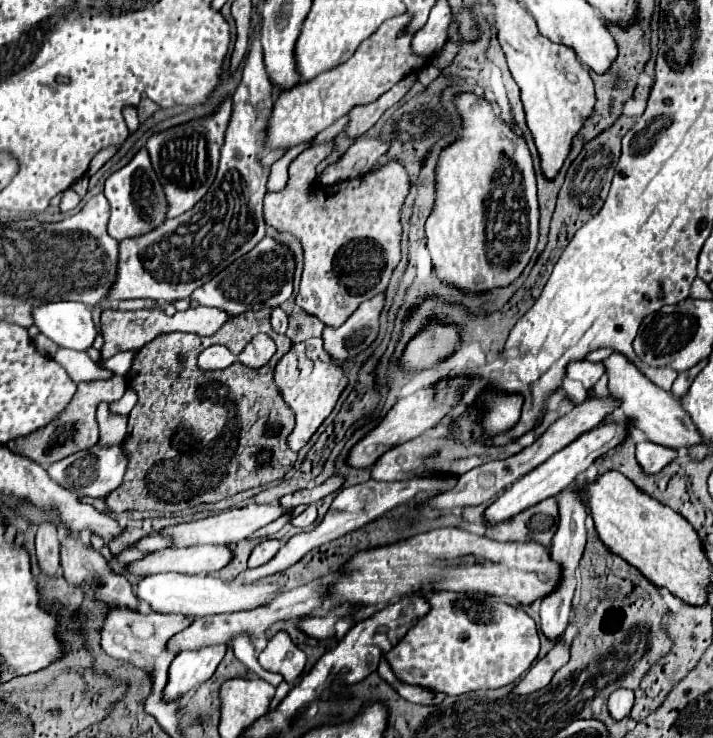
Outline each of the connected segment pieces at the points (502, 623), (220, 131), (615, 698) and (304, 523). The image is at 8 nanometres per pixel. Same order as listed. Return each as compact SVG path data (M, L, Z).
M433 592L427 596L431 610L409 632L383 654L393 674L405 682L423 686L431 692L443 692L447 696L459 696L473 690L501 688L515 682L539 654L539 634L533 618L521 608L513 608L505 602L487 602L481 594L465 592Z
M227 100L211 118L195 120L149 138L147 152L151 158L153 170L159 176L159 182L169 200L169 218L181 216L183 212L191 210L207 194L209 186L213 184L229 118L231 118L231 102Z
M621 688L619 692L613 692L613 696L609 696L609 714L613 720L623 720L629 716L631 708L633 708L633 692Z
M309 506L309 508L303 510L297 518L293 518L291 524L293 524L295 528L309 528L315 520L317 520L317 508L315 508L315 506Z

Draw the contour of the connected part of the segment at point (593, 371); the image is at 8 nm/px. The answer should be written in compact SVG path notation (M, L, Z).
M581 360L581 362L573 362L567 368L567 378L579 380L585 386L585 390L593 388L603 374L605 374L605 366L601 362L599 364L593 364L589 360Z

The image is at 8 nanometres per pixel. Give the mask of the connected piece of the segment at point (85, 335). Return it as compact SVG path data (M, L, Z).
M51 302L33 308L37 328L61 348L89 350L97 338L91 312L81 302Z

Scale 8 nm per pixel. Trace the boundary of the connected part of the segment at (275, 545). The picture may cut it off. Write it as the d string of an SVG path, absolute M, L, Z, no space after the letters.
M269 538L269 540L263 540L249 556L249 568L257 568L261 564L267 564L271 558L275 558L275 554L279 552L281 548L281 542L275 540L275 538Z

